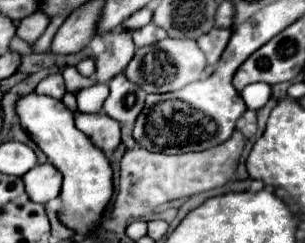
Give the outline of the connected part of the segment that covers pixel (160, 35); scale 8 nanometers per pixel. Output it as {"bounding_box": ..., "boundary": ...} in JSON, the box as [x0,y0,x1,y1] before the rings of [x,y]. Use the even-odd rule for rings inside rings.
{"bounding_box":[132,23,166,47],"boundary":[[[148,23],[146,27],[136,29],[136,31],[132,33],[132,41],[134,41],[136,47],[154,45],[156,41],[162,41],[162,39],[166,39],[166,31],[164,31],[164,29],[158,29],[158,27],[152,25],[152,23]]]}

